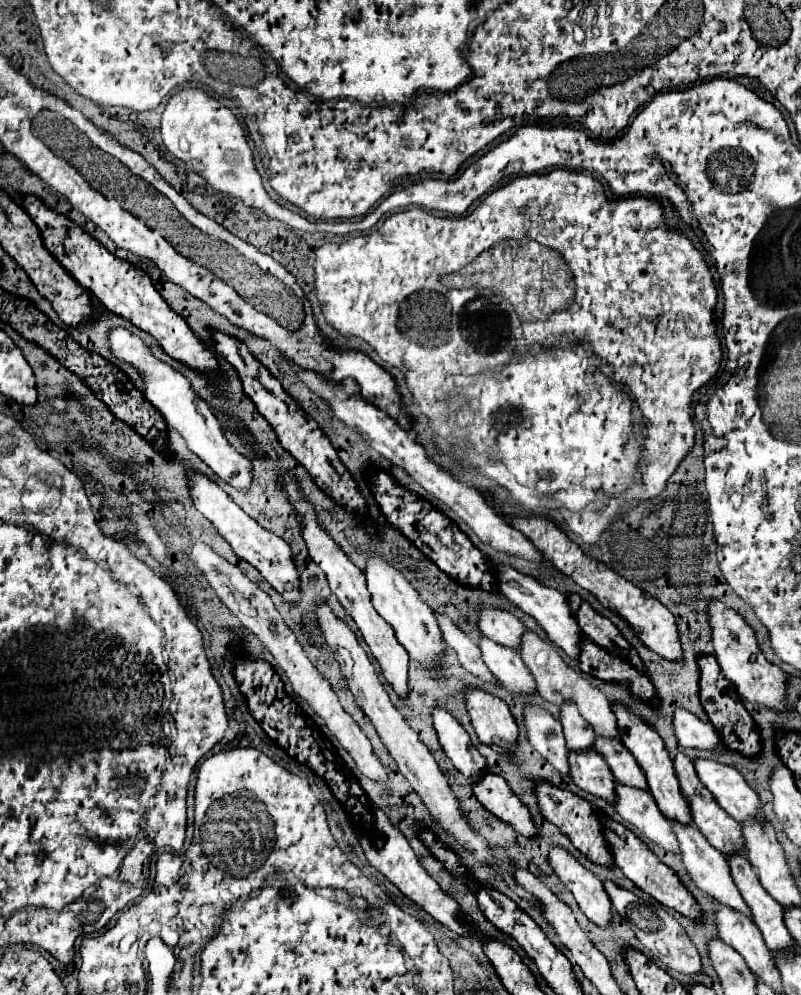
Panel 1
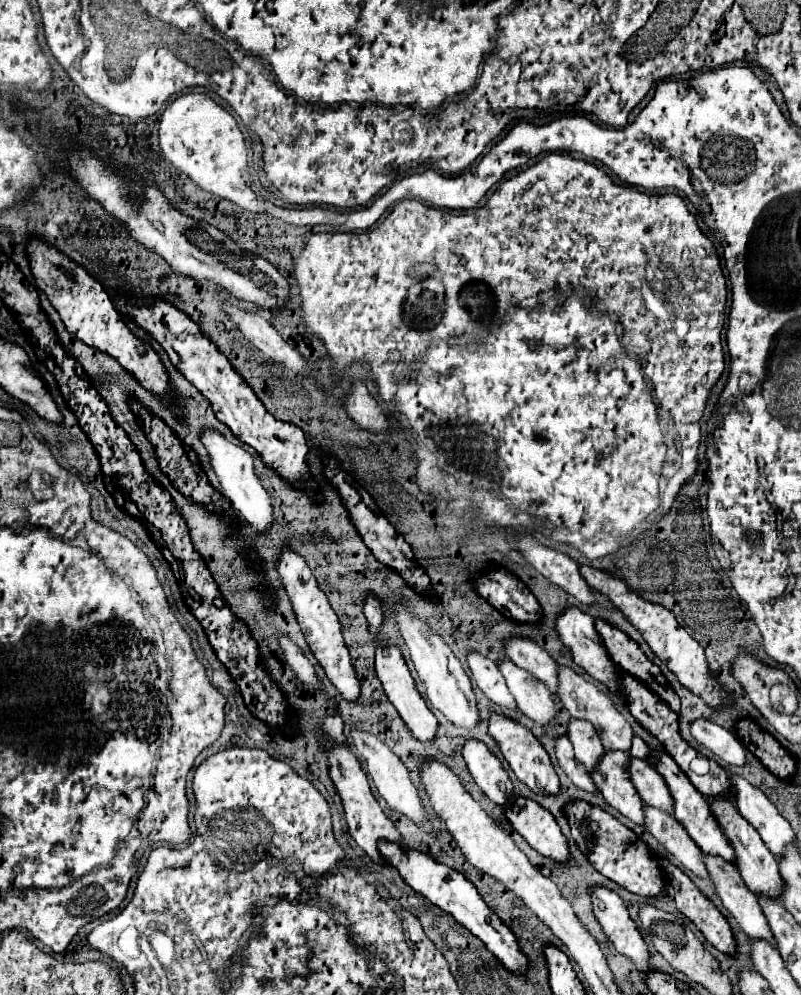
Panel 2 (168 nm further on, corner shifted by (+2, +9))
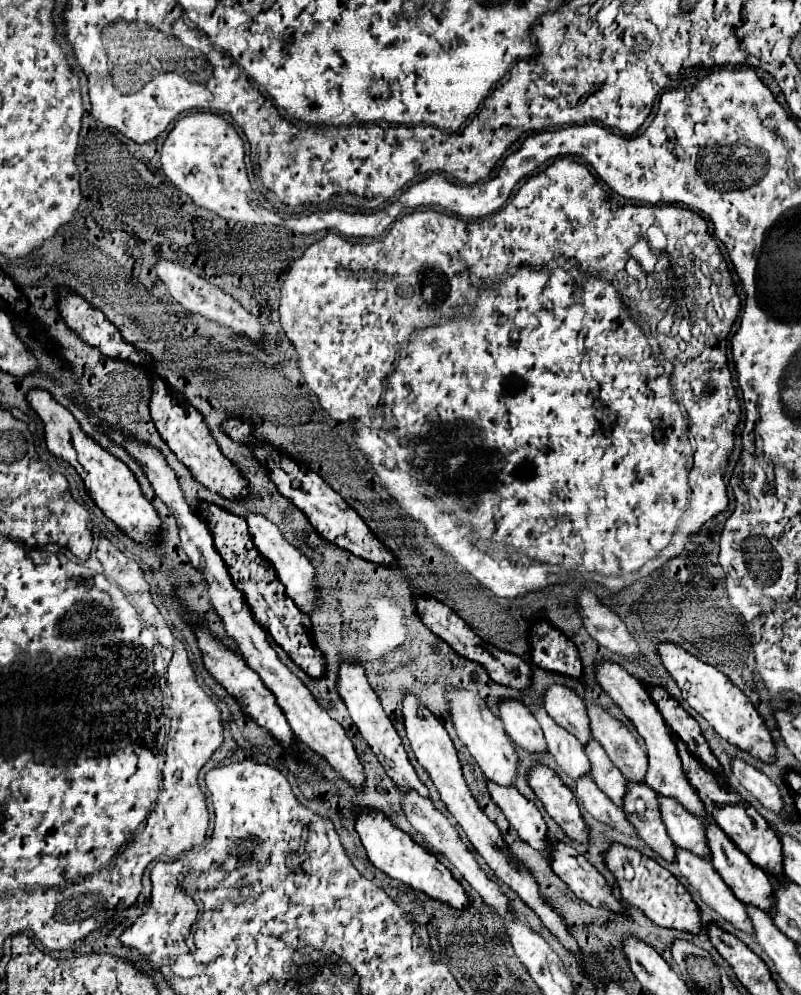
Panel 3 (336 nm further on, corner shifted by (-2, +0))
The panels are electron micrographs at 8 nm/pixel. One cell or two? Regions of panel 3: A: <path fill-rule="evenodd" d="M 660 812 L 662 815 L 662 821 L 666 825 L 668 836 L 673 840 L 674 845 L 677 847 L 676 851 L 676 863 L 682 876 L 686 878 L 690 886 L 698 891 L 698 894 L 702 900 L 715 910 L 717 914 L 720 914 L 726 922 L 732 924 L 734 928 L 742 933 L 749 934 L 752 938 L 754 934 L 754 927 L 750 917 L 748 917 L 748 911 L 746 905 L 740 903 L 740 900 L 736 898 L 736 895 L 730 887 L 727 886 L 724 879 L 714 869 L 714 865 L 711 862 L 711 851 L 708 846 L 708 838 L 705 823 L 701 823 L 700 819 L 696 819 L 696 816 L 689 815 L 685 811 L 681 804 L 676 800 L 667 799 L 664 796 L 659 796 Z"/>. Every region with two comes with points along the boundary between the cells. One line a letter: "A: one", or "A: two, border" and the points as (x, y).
A: two, border (677, 848), (683, 848), (701, 858), (709, 860)

